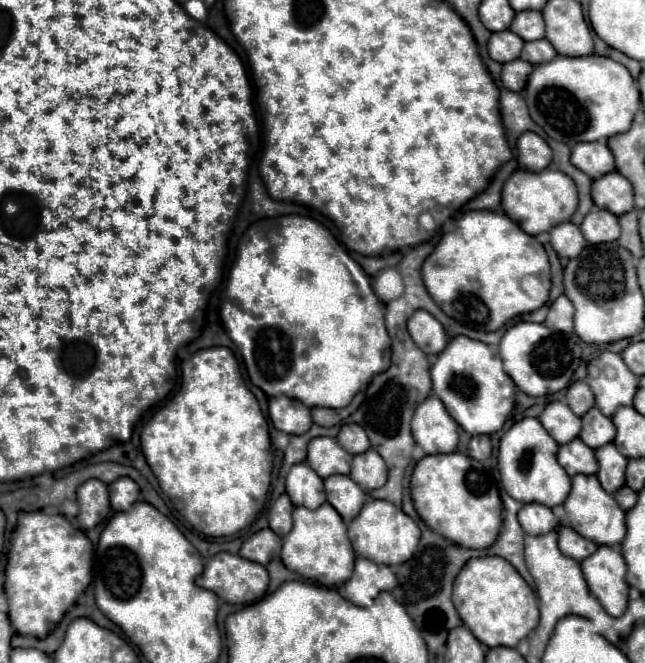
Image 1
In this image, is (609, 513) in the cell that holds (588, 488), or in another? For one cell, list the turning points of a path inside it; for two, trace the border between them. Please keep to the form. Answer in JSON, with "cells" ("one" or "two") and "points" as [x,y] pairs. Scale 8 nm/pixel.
{"cells":"one","points":[[598,503]]}

